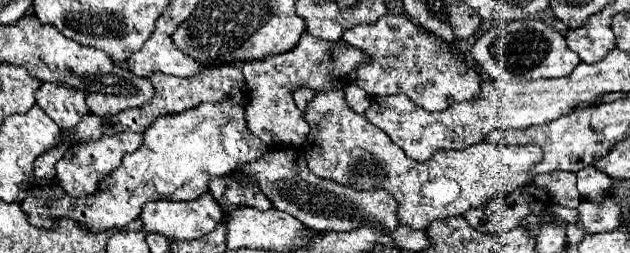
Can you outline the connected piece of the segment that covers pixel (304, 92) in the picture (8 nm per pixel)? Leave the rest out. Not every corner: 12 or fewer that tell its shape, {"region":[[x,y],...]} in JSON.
{"region":[[309,87],[293,91],[295,105],[305,109],[315,93]]}

